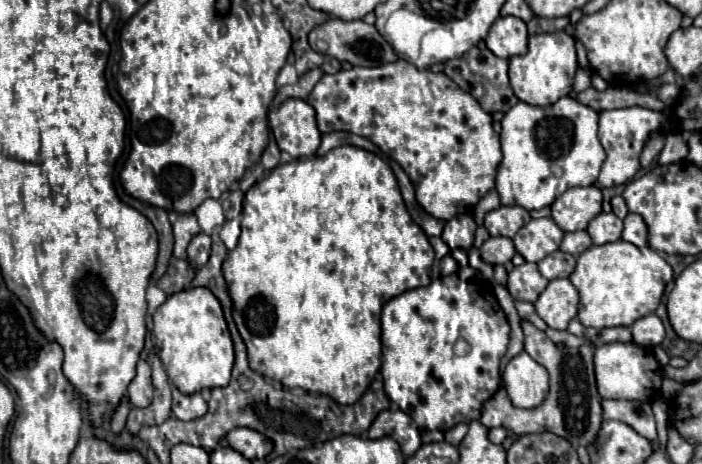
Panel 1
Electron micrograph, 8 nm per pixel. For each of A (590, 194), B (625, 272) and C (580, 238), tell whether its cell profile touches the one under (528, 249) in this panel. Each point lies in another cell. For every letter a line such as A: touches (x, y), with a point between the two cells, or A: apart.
A: touches (557, 225)
B: apart
C: touches (561, 240)

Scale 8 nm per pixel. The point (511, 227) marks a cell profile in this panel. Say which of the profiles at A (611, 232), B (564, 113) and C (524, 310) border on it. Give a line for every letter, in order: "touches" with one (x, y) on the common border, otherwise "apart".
A: apart
B: touches (517, 205)
C: apart

